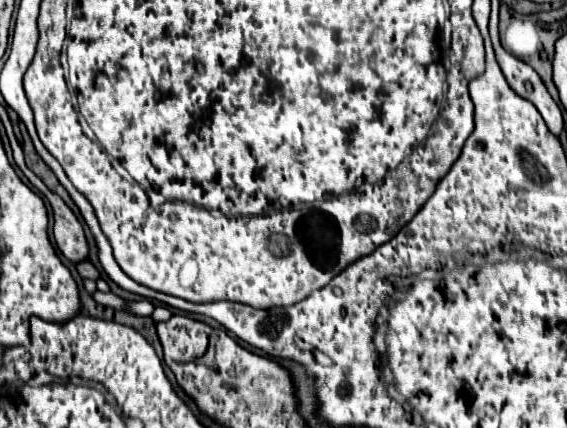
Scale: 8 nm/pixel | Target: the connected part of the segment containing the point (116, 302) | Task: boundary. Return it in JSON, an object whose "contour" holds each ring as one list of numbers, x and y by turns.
{"contour":[[97,290,93,294,93,298,98,304,114,308,115,310,123,310,127,304,126,300,116,296,112,292,104,293]]}

